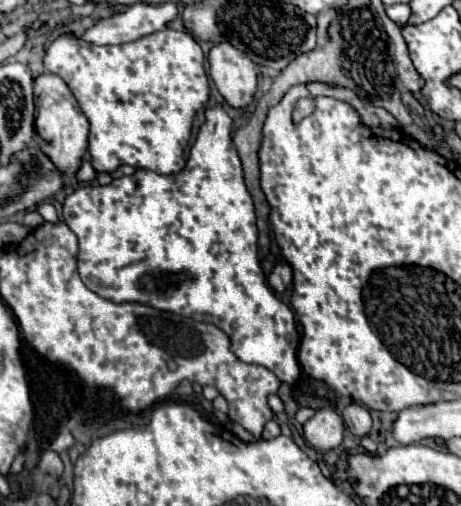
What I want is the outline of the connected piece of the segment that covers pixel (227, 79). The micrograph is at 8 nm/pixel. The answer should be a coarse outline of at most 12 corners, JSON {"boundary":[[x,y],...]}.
{"boundary":[[229,41],[211,47],[211,79],[231,107],[251,103],[257,71]]}

